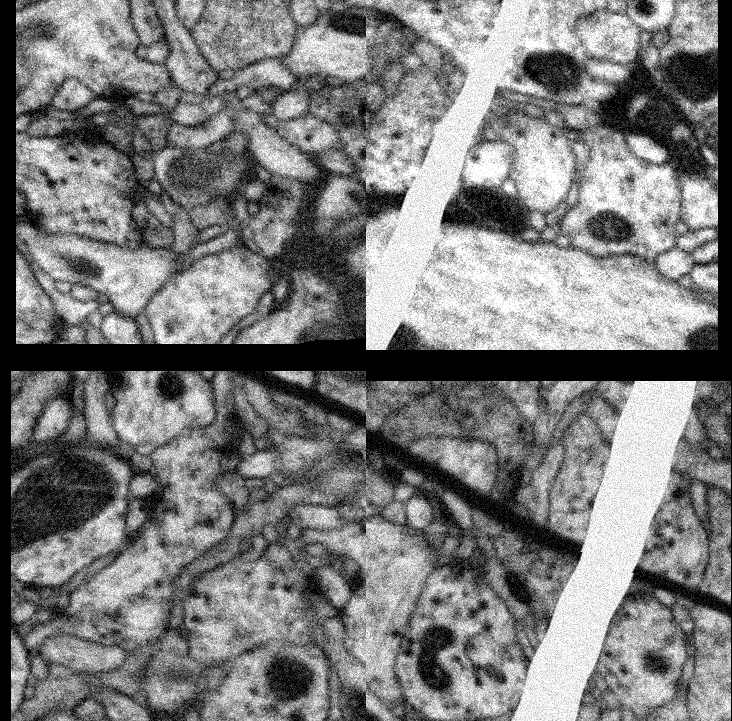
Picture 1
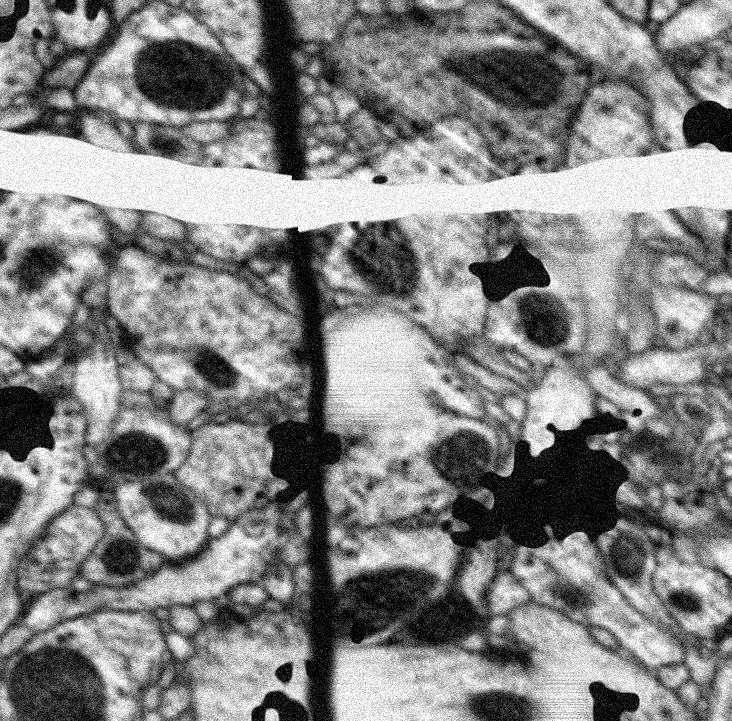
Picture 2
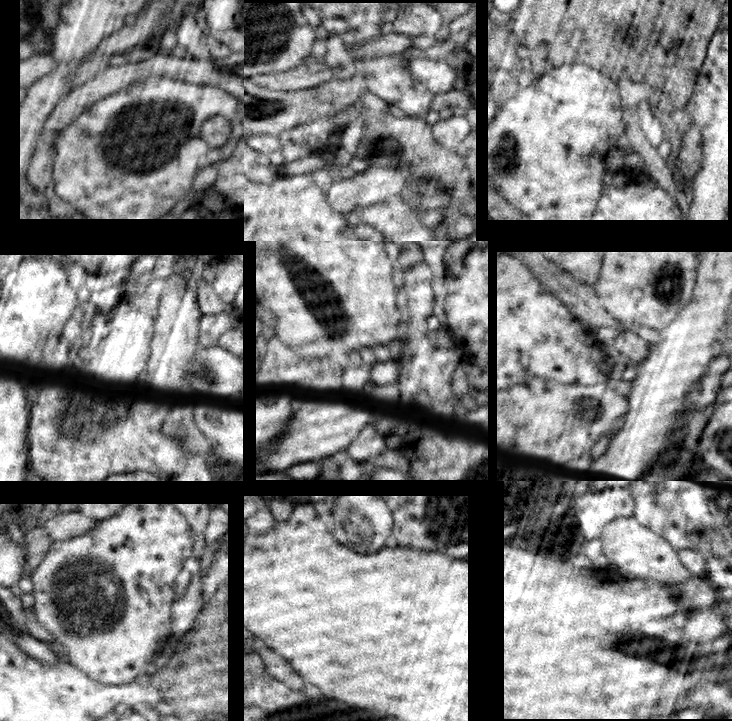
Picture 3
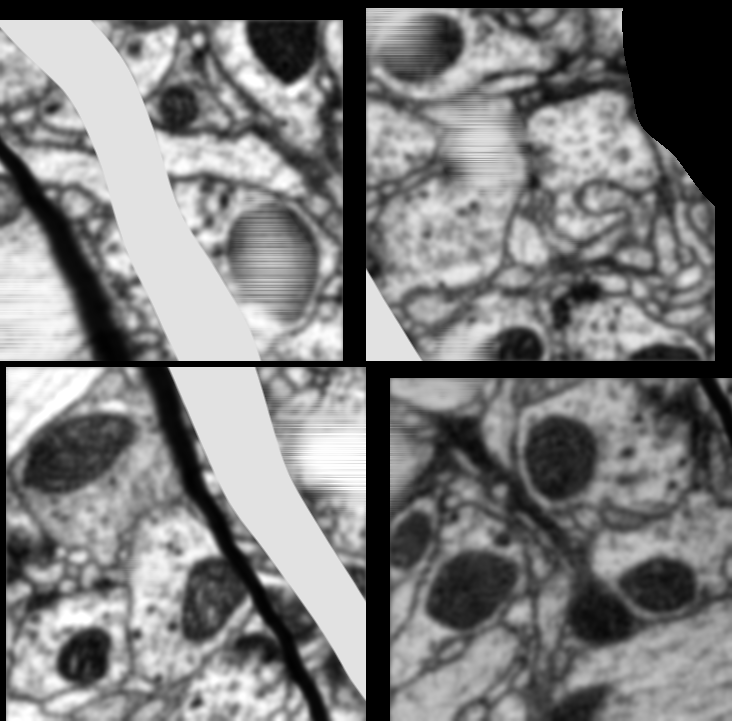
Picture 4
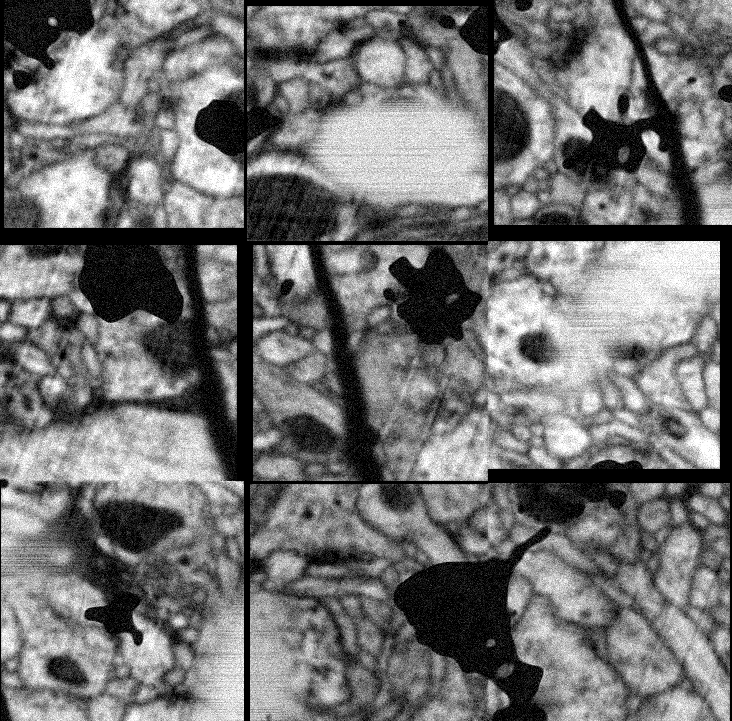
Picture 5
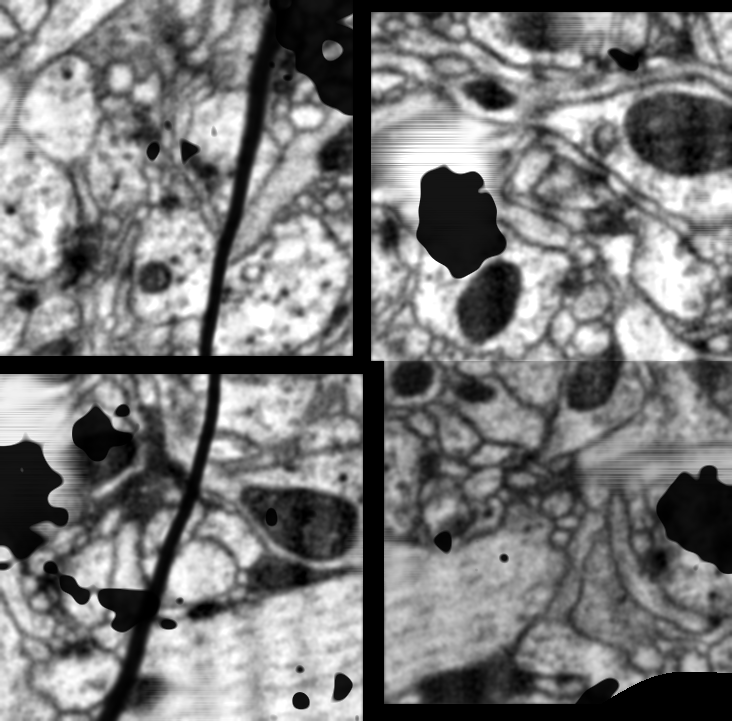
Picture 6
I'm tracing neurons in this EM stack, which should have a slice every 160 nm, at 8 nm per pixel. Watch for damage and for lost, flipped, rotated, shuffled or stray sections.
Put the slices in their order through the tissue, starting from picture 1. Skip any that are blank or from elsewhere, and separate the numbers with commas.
1, 5, 6, 3, 2, 4

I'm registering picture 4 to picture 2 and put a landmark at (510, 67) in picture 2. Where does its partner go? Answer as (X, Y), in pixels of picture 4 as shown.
(86, 438)

